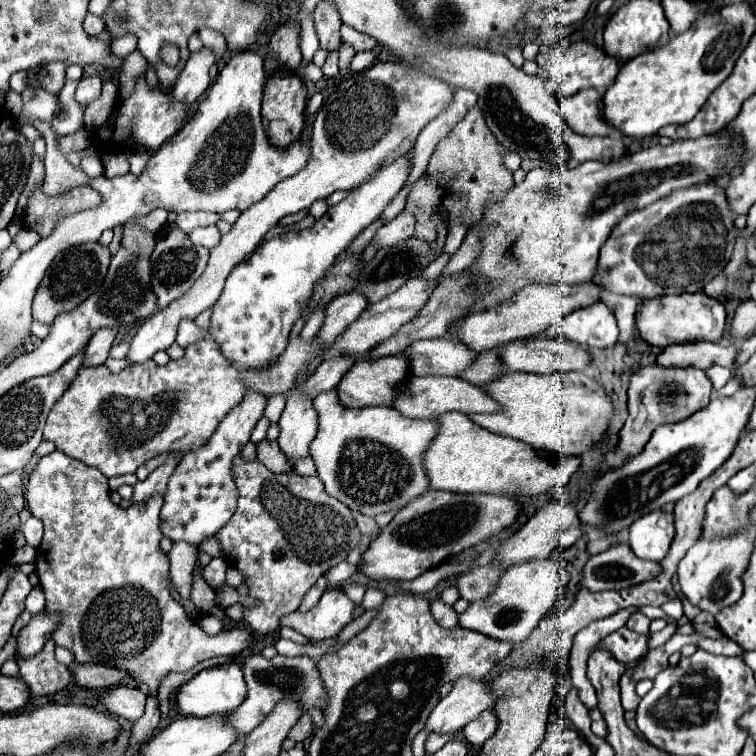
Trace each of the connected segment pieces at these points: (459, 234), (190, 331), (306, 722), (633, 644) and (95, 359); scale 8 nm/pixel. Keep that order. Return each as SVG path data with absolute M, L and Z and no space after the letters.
M451 225L449 235L447 235L447 243L445 243L445 249L443 251L447 255L453 255L461 247L465 235L467 235L467 225Z
M183 319L183 321L179 323L179 331L177 331L175 343L179 343L181 347L187 347L189 343L195 343L195 341L205 339L205 337L207 337L207 331L199 329L193 319Z
M303 713L303 717L297 721L297 725L291 729L291 733L289 733L289 739L293 739L293 741L305 741L305 739L309 739L313 735L313 721L311 721L311 717L307 715L307 713Z
M617 629L615 633L607 635L605 639L601 639L597 645L597 649L605 649L611 653L613 659L637 659L641 655L645 655L647 649L647 637L639 635L631 629Z
M109 327L109 329L99 329L91 341L87 343L85 349L85 359L83 359L83 367L93 367L99 363L105 363L113 345L113 339L117 335L117 329Z

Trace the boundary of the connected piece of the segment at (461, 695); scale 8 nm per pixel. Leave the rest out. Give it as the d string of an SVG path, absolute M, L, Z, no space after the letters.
M461 677L451 693L443 697L437 707L431 711L425 729L429 733L457 733L471 719L477 719L481 711L493 707L493 699L489 693L489 685L483 681L469 681Z

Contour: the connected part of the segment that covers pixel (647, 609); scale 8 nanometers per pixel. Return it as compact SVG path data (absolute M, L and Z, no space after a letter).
M642 606L638 608L641 613L646 615L649 619L663 618L667 623L675 623L676 620L667 616L660 607Z

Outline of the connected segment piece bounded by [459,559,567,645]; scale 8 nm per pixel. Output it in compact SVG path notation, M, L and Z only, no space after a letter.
M533 559L521 565L513 565L501 575L497 587L485 599L469 603L467 611L459 615L459 627L477 631L491 639L511 641L519 645L529 637L533 627L537 627L545 613L555 605L565 579L567 573L553 559Z

